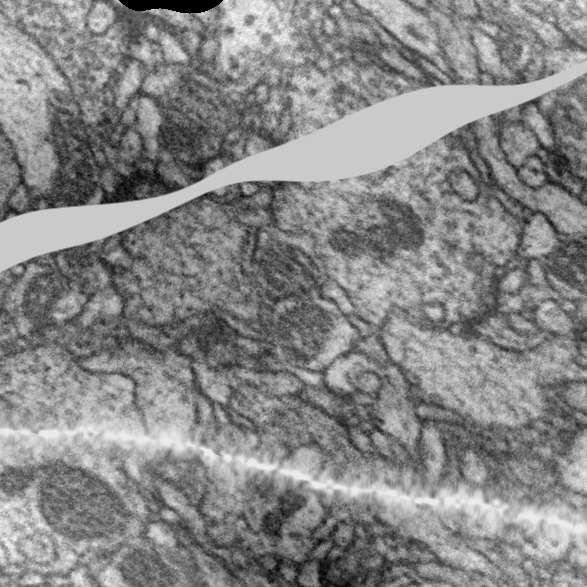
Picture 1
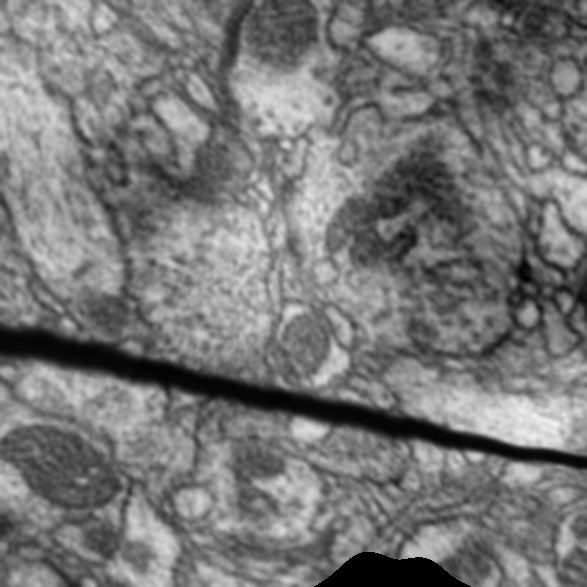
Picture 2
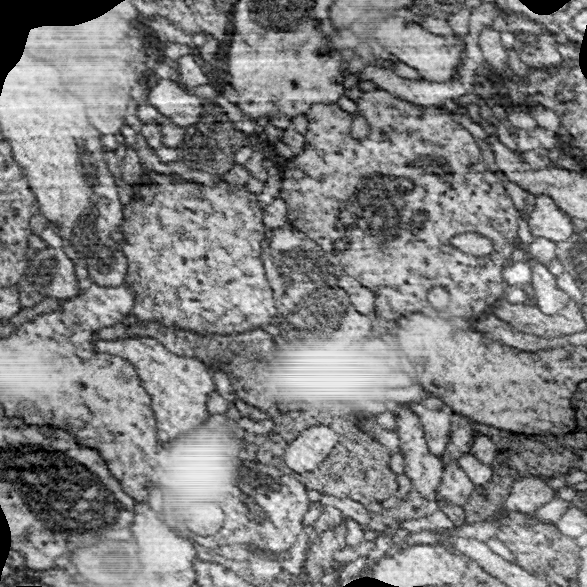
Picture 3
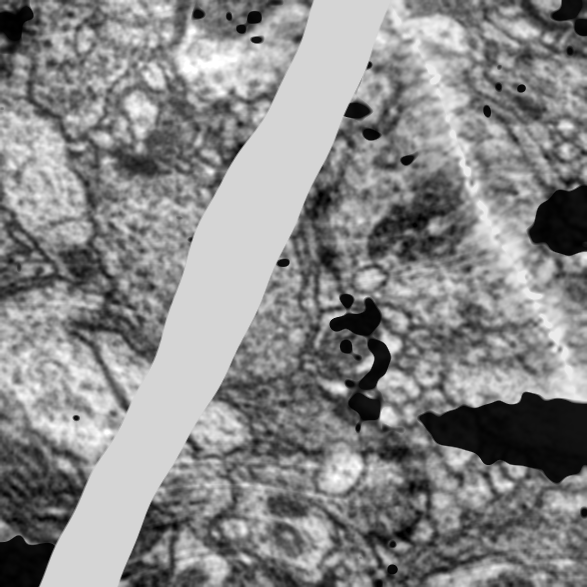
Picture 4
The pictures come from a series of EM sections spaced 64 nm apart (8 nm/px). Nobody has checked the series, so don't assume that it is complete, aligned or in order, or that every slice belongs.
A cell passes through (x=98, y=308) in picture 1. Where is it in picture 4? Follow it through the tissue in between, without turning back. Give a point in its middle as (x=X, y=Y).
(x=21, y=351)

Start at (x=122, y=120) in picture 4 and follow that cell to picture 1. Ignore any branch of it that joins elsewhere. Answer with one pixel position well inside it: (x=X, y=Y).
(x=131, y=147)

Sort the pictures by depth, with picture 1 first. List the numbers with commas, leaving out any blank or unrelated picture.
1, 3, 2, 4

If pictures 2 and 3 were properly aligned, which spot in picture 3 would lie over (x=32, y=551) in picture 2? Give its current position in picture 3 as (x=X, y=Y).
(x=39, y=576)

